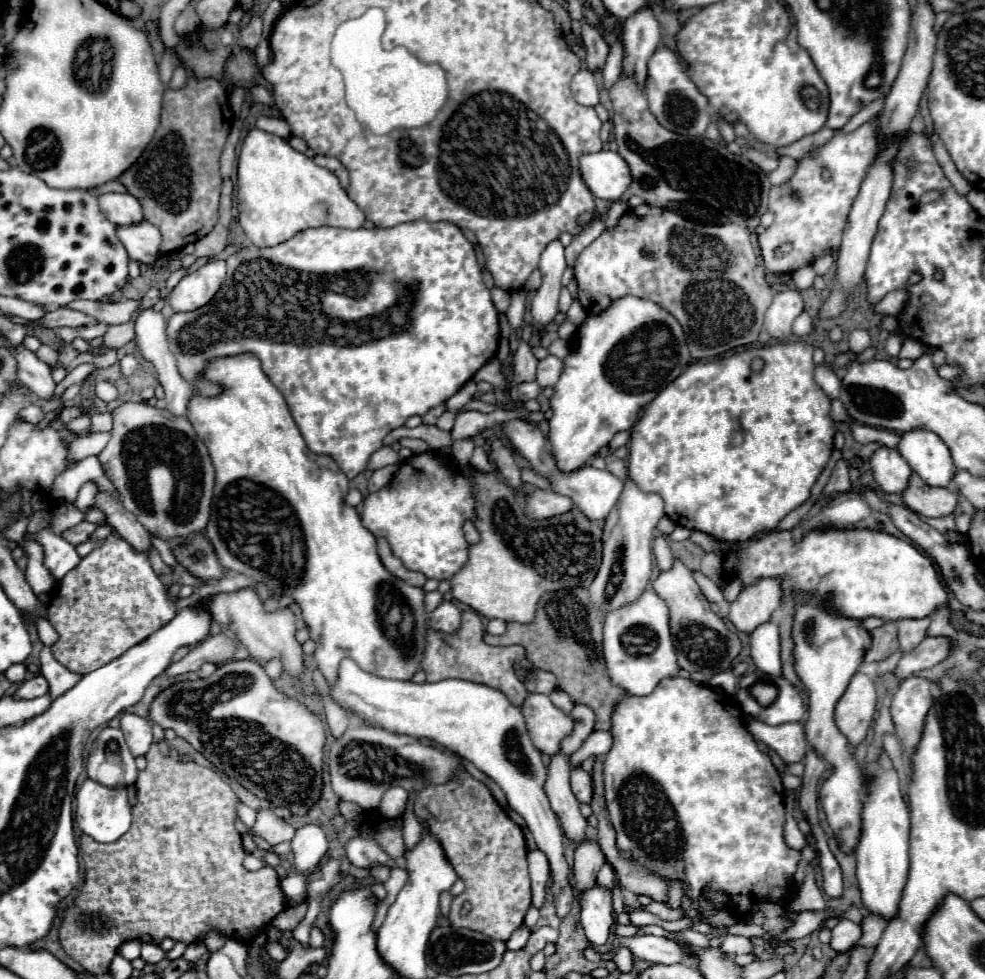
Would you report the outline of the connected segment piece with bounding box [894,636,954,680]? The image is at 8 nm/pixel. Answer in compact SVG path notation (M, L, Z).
M928 636L922 640L922 644L912 650L910 654L904 654L902 660L898 662L894 674L898 678L908 678L924 668L932 668L938 662L942 662L950 652L952 652L952 640L946 636Z

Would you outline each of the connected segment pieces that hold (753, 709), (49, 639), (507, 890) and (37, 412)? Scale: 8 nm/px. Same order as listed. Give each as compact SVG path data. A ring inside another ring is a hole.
M752 672L752 674L746 674L740 678L740 686L742 688L738 690L736 698L738 698L742 710L746 714L756 716L758 720L762 720L770 726L780 726L780 724L788 724L788 722L802 722L806 718L806 708L804 708L804 702L800 698L798 690L782 676L772 678L772 676L766 676L762 672ZM756 682L768 682L768 684L774 684L778 688L778 698L774 700L772 706L764 708L754 700L754 696L750 694L750 688Z
M46 618L38 620L38 622L36 622L36 628L38 628L38 636L40 636L40 640L42 640L46 646L52 646L52 644L58 640L56 630L50 626L50 622L48 622Z
M462 772L454 782L444 786L426 786L414 796L414 814L418 820L428 822L432 834L442 842L450 864L456 868L464 882L464 892L452 898L450 924L454 928L466 928L488 938L506 942L514 930L524 922L524 916L532 904L530 878L526 866L526 842L522 828L516 826L506 810L490 796L482 792L486 786ZM470 904L470 912L462 916L462 906Z
M31 404L19 412L18 418L24 418L27 422L38 424L44 419L44 412L38 405Z

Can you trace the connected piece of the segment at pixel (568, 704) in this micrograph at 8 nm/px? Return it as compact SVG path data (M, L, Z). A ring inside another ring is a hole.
M554 690L554 692L550 694L550 700L552 700L560 710L564 710L564 712L570 712L570 710L574 708L574 702L570 700L570 696L568 696L564 690Z

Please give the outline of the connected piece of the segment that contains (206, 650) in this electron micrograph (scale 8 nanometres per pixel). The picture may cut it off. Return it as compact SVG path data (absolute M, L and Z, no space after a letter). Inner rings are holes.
M208 636L204 642L196 644L180 662L174 662L166 668L166 676L178 676L178 674L186 674L186 672L196 672L204 662L212 662L212 664L224 664L236 650L236 644L224 636Z

